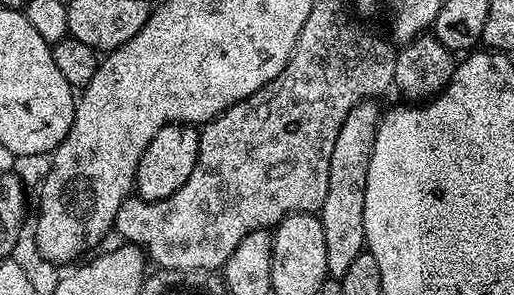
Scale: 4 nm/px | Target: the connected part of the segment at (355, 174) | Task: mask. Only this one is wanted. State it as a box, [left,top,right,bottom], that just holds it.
[319,101,381,278]

